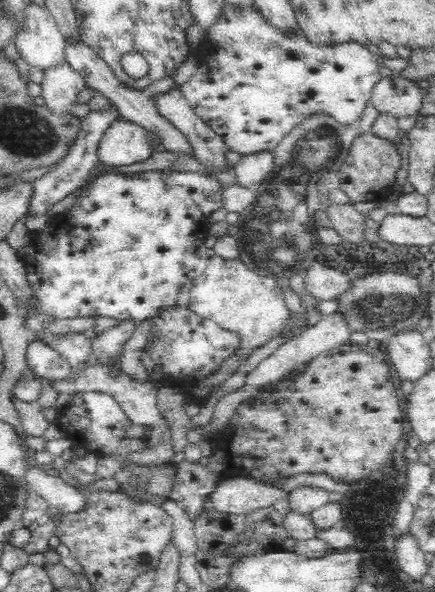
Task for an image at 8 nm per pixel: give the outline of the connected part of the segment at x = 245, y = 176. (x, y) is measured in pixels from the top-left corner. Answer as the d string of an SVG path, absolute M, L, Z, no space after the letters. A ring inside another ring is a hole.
M275 150L243 155L239 164L235 166L236 184L252 188L275 170Z

